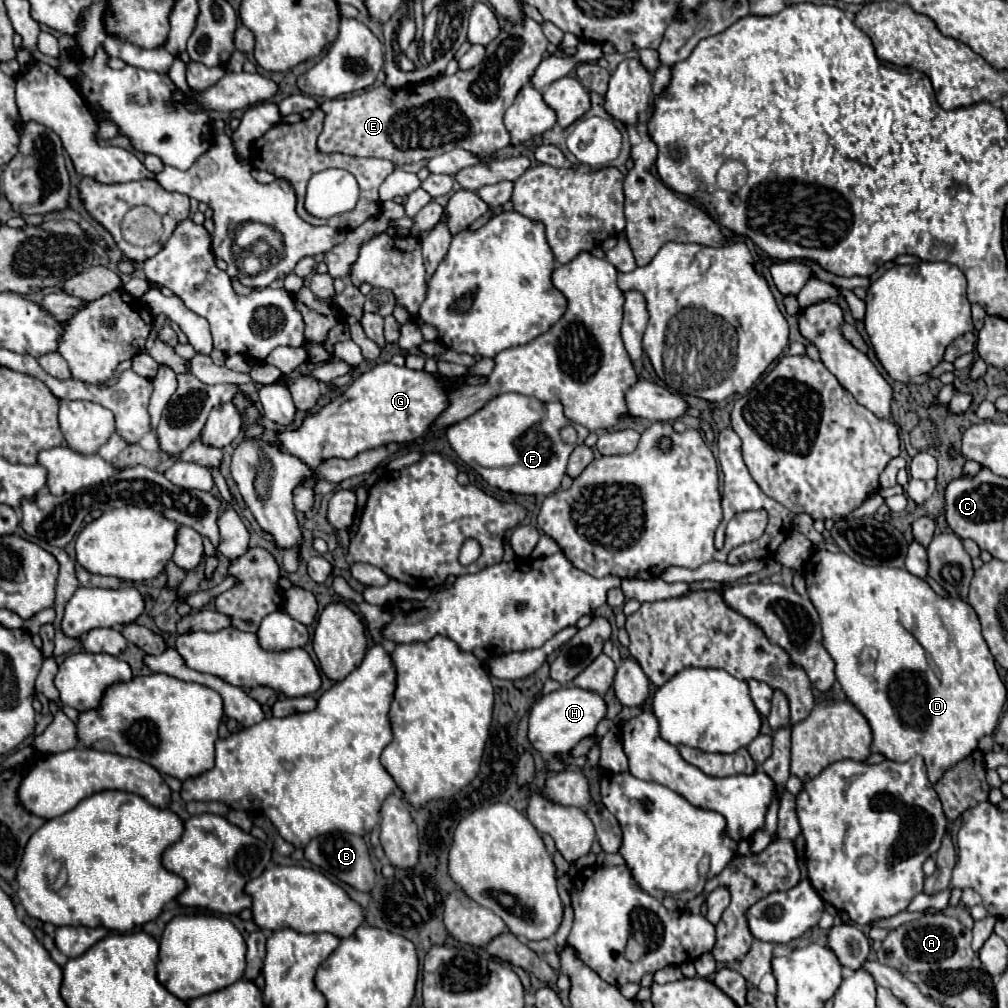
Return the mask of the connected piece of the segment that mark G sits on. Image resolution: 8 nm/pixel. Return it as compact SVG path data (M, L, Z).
M391 362L377 364L355 378L337 398L325 404L319 412L307 414L299 428L277 432L279 446L301 458L307 466L317 468L329 458L355 458L359 452L389 444L389 442L415 442L429 436L429 426L447 408L447 384L453 378L441 382L425 370L399 368Z

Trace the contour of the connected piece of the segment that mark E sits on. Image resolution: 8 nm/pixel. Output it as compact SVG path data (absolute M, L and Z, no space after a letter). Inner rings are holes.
M525 18L523 24L519 24L519 28L513 28L507 34L501 32L491 44L487 44L487 56L479 66L473 66L469 70L459 70L453 76L441 76L425 84L413 84L407 88L389 90L387 86L371 86L355 96L325 100L321 102L321 110L325 112L325 122L317 146L321 152L373 156L373 158L391 160L393 164L413 164L423 158L449 152L453 148L467 148L471 152L479 152L479 156L489 156L509 146L511 138L503 124L503 114L513 104L521 86L533 76L535 68L543 60L547 44L549 40L545 38L541 26L535 20Z

